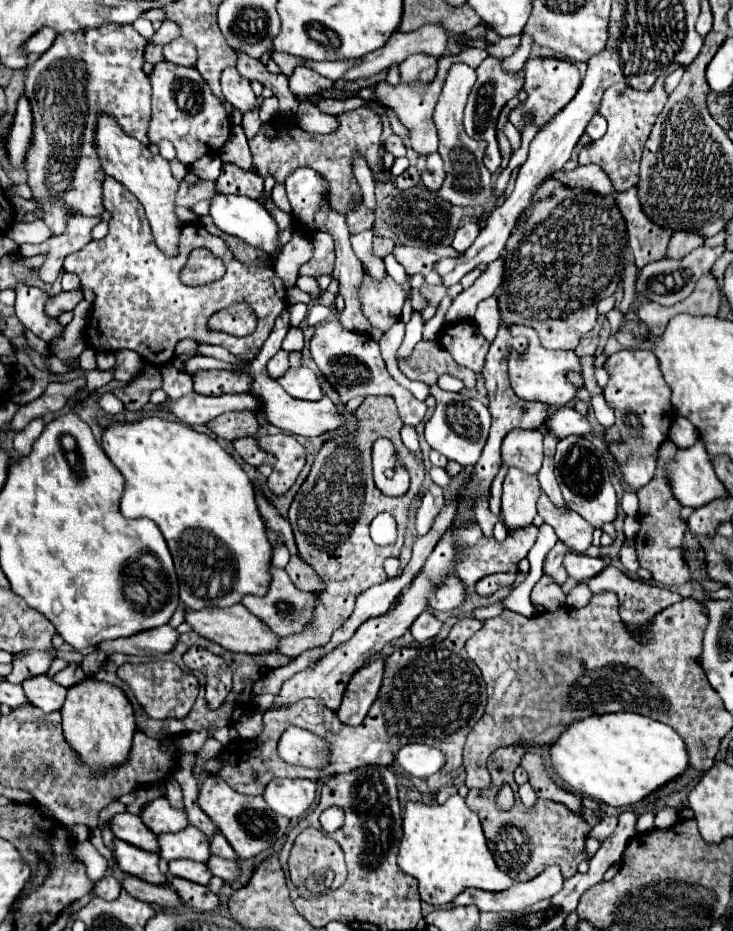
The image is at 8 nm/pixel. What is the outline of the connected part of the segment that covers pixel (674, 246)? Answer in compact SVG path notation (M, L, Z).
M674 233L670 247L668 247L668 259L682 259L692 249L704 245L704 237L698 237L698 233Z

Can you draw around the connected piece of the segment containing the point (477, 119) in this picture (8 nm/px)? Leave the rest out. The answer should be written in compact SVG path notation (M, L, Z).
M486 57L486 61L476 69L478 79L470 91L468 97L468 105L464 111L464 129L466 133L476 139L476 141L486 141L486 151L484 151L484 165L490 173L496 173L500 167L500 147L498 147L498 139L496 139L496 121L500 111L504 109L504 105L510 101L508 97L514 97L522 85L524 85L524 71L504 71L502 67L502 59L500 57Z

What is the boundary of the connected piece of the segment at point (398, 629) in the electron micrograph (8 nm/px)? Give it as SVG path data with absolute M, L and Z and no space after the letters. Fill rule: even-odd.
M456 521L454 527L448 529L448 533L444 535L444 539L434 547L434 551L432 551L430 559L426 561L422 573L412 581L412 585L408 587L408 591L398 597L396 607L390 609L388 613L384 613L382 617L368 619L368 621L354 633L354 637L352 637L348 643L336 647L336 649L330 651L328 655L324 655L324 657L320 657L316 663L312 663L308 669L296 673L296 675L290 677L288 681L284 681L284 685L282 685L280 693L276 695L272 707L290 707L290 705L298 703L298 701L304 699L304 697L314 697L314 699L320 699L328 709L336 711L336 709L340 707L342 693L344 693L344 689L346 689L350 677L352 677L366 661L370 661L374 655L378 655L378 653L384 649L386 643L390 643L392 639L402 637L402 635L410 629L410 625L414 623L414 619L424 611L430 593L434 593L434 587L440 583L440 579L444 577L444 573L448 573L450 569L454 571L454 559L456 559L456 555L454 555L454 553L456 553L456 551L454 551L454 543L456 543L456 541L460 541L460 543L464 541L464 545L474 545L474 543L478 541L478 537L482 537L482 531L480 531L480 527L478 527L476 523L472 523L472 525L468 525L468 527L460 527L458 521Z

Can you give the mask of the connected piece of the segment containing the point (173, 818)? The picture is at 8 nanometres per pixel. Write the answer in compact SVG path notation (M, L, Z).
M160 797L146 805L140 819L148 829L152 829L156 835L160 833L178 833L188 827L188 817L184 809L174 809L166 797Z

